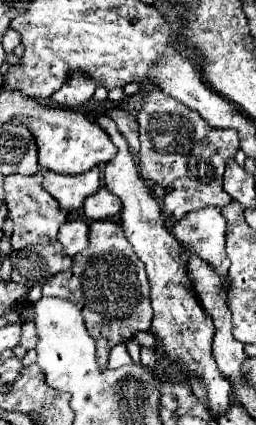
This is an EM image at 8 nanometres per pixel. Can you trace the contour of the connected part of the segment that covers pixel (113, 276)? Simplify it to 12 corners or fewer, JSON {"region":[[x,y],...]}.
{"region":[[121,224],[89,248],[43,284],[79,306],[99,370],[151,326],[145,268]]}

